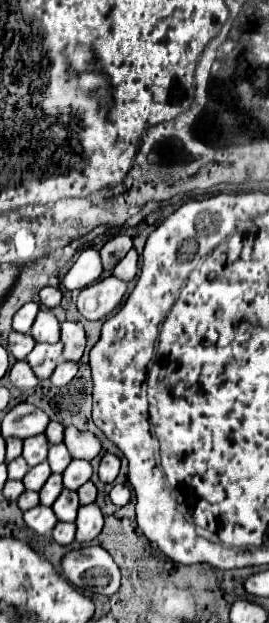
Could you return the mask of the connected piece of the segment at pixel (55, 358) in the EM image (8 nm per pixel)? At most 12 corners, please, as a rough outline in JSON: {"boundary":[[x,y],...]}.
{"boundary":[[61,342],[35,344],[27,362],[47,380],[61,358]]}

